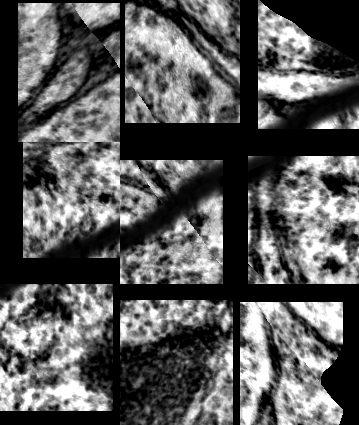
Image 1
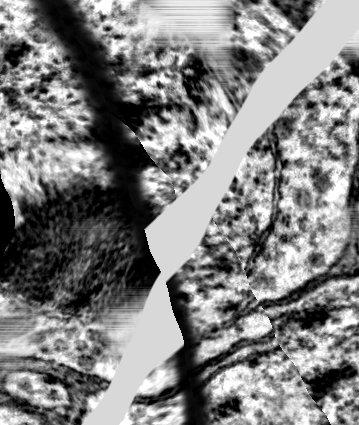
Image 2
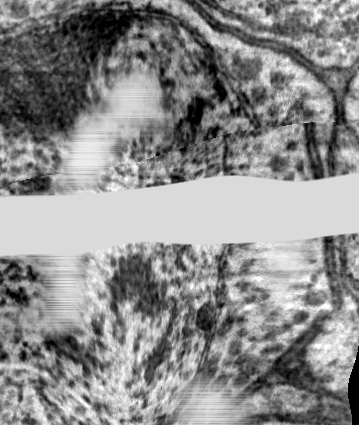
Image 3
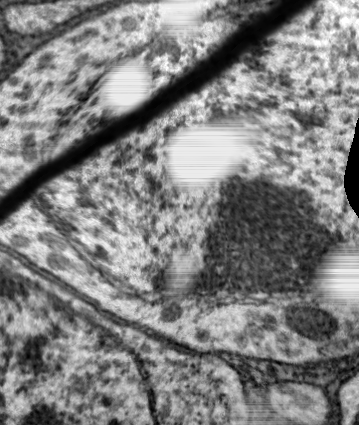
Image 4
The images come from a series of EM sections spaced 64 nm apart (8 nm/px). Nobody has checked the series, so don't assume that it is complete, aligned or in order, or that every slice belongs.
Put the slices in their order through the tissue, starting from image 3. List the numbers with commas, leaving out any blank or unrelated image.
3, 2, 4, 1

